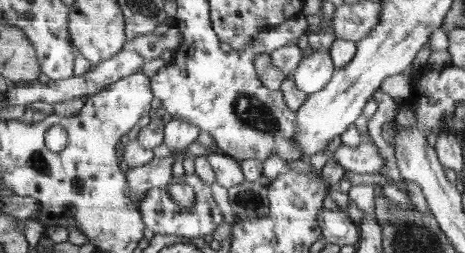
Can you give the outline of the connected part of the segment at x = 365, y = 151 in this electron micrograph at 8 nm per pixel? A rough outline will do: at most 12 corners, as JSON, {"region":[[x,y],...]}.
{"region":[[363,139],[341,144],[330,157],[355,177],[380,173],[386,165],[380,147]]}

